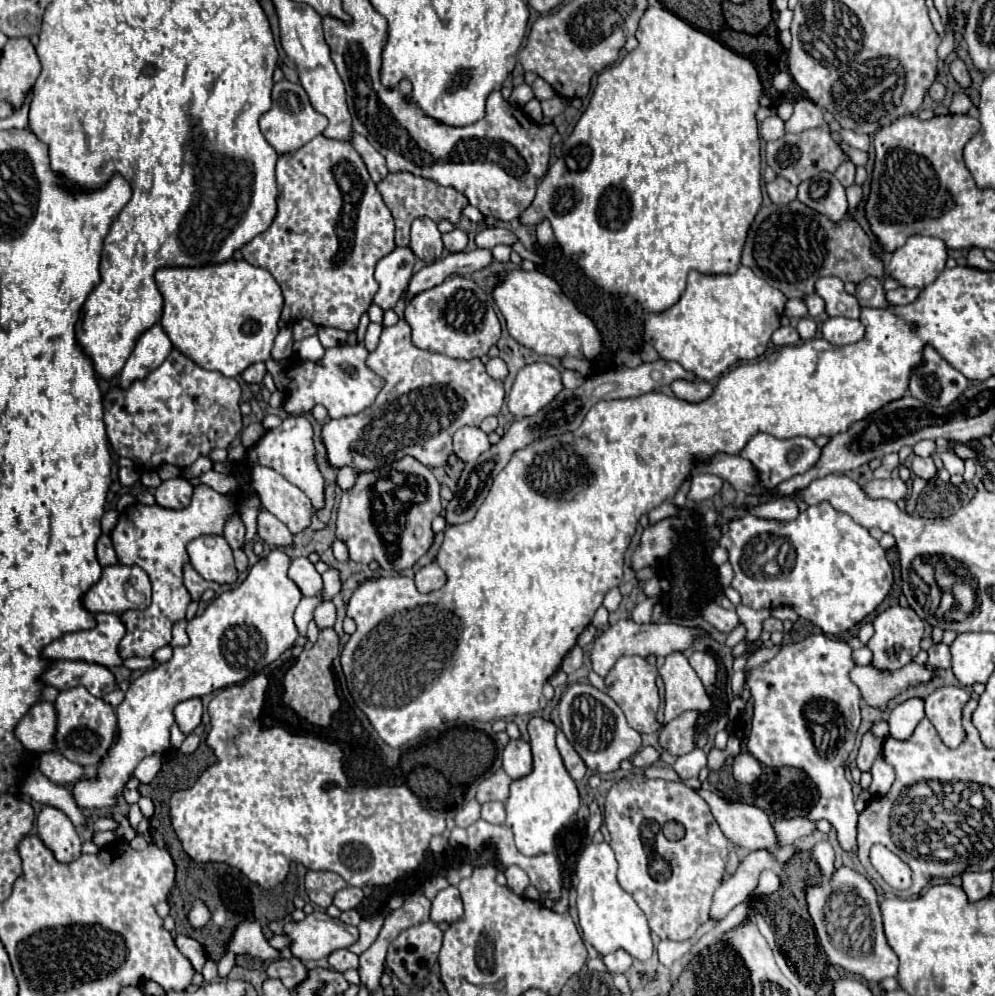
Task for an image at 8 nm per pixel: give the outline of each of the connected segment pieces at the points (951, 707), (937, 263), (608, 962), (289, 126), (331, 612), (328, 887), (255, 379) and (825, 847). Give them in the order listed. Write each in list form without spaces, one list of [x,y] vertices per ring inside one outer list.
[[[945,685],[925,699],[925,717],[935,725],[941,741],[951,749],[959,747],[965,737],[961,727],[961,711],[969,697],[971,693],[963,687]]]
[[[913,235],[901,249],[893,253],[889,277],[903,287],[925,289],[945,269],[947,247],[937,237]]]
[[[615,951],[613,955],[605,955],[603,963],[607,967],[607,973],[613,977],[617,973],[625,973],[631,967],[631,955],[625,955],[625,951]]]
[[[287,79],[279,81],[273,85],[273,107],[261,117],[259,125],[261,125],[261,133],[265,135],[265,139],[269,141],[269,145],[279,153],[293,153],[297,149],[301,149],[305,143],[309,143],[313,137],[321,135],[327,127],[327,117],[317,113],[311,103],[309,97],[305,93],[305,89],[299,83],[291,83]]]
[[[325,601],[325,603],[321,603],[321,607],[317,607],[315,623],[317,623],[319,629],[333,627],[333,623],[335,623],[335,605],[331,601]]]
[[[307,871],[305,875],[305,889],[309,899],[323,909],[327,909],[333,903],[333,895],[345,887],[347,883],[341,879],[341,875],[331,871]]]
[[[255,363],[255,365],[251,365],[251,367],[247,367],[247,369],[243,371],[243,379],[245,379],[247,383],[261,383],[263,377],[265,377],[265,373],[267,373],[265,363]]]
[[[819,841],[817,845],[813,845],[809,849],[809,853],[811,853],[811,859],[819,865],[819,869],[823,873],[823,879],[831,879],[831,875],[835,871],[835,853],[833,853],[833,847],[827,841]]]

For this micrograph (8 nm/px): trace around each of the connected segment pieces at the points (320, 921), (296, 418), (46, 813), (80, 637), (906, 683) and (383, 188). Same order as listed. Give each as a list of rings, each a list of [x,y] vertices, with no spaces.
[[[313,911],[299,923],[287,923],[285,933],[293,941],[293,955],[301,961],[317,961],[337,949],[351,947],[359,939],[357,927],[323,911]]]
[[[289,415],[277,429],[267,429],[263,437],[247,449],[245,457],[241,461],[231,463],[233,475],[249,475],[253,467],[269,467],[283,475],[293,485],[303,485],[303,491],[309,491],[309,499],[313,503],[315,511],[321,511],[325,507],[325,479],[315,463],[315,443],[313,443],[313,427],[303,415]]]
[[[43,807],[37,815],[37,835],[59,863],[71,863],[81,855],[81,839],[73,823],[55,807]]]
[[[97,613],[95,617],[97,617],[97,627],[95,629],[67,633],[67,635],[55,639],[51,645],[47,645],[43,655],[53,659],[53,661],[59,661],[59,659],[69,659],[69,661],[83,659],[83,661],[89,661],[89,663],[105,665],[109,669],[122,665],[123,659],[119,657],[117,647],[119,647],[119,641],[123,639],[123,635],[125,635],[125,623],[121,621],[121,617],[117,613]]]
[[[915,661],[901,667],[895,673],[877,671],[871,665],[865,665],[865,667],[857,665],[851,671],[851,679],[861,689],[861,695],[867,701],[867,705],[877,707],[877,709],[885,709],[887,701],[893,699],[897,693],[905,691],[911,685],[925,683],[931,677],[933,673],[925,665],[917,665]]]
[[[389,173],[379,185],[377,185],[385,205],[389,207],[389,211],[393,213],[393,219],[395,219],[395,243],[399,247],[407,247],[409,245],[409,227],[411,227],[411,221],[417,219],[417,217],[429,217],[433,219],[435,223],[441,221],[441,219],[447,219],[451,221],[453,225],[461,219],[461,209],[467,205],[467,199],[465,195],[461,195],[457,189],[453,187],[441,187],[429,179],[421,179],[421,177],[415,177],[411,173]]]

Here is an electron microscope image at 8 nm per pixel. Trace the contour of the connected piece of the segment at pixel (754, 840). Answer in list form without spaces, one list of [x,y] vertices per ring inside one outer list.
[[[699,789],[699,795],[709,803],[711,807],[711,813],[717,821],[717,825],[721,827],[723,835],[743,853],[749,853],[749,851],[757,851],[757,849],[765,849],[769,853],[773,853],[775,861],[779,865],[785,865],[787,861],[791,861],[801,849],[793,847],[793,845],[779,845],[779,839],[777,839],[777,833],[773,831],[771,827],[771,821],[769,817],[755,805],[743,805],[743,803],[725,803],[725,799],[721,799],[721,795],[713,793],[713,791],[703,791]]]

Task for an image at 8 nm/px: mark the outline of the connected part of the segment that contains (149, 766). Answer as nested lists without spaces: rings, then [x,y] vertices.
[[[155,753],[155,755],[149,755],[145,757],[137,769],[135,769],[135,777],[141,781],[141,783],[149,783],[161,769],[161,755]]]

